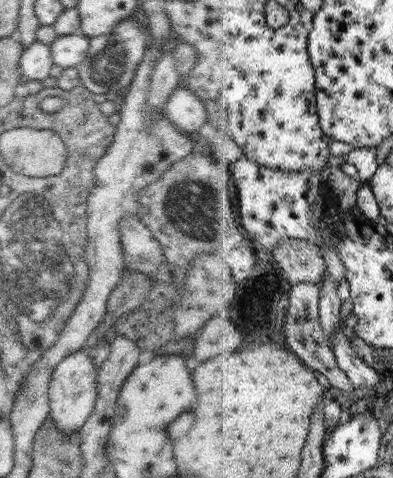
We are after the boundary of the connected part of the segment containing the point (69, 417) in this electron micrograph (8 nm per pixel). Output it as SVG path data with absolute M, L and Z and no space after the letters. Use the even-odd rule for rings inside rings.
M80 349L68 355L52 372L49 385L50 414L49 418L56 428L69 437L76 436L94 410L97 394L97 371L95 360Z

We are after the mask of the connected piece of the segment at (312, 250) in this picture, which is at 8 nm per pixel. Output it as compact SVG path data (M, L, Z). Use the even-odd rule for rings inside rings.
M286 238L272 254L281 268L286 272L292 287L306 282L321 285L327 276L328 262L324 260L321 248L306 239Z

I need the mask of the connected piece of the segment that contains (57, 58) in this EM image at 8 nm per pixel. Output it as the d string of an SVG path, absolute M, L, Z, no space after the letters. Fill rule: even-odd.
M80 31L66 36L57 35L53 44L49 45L52 61L63 69L77 67L88 54L89 42L90 37Z

